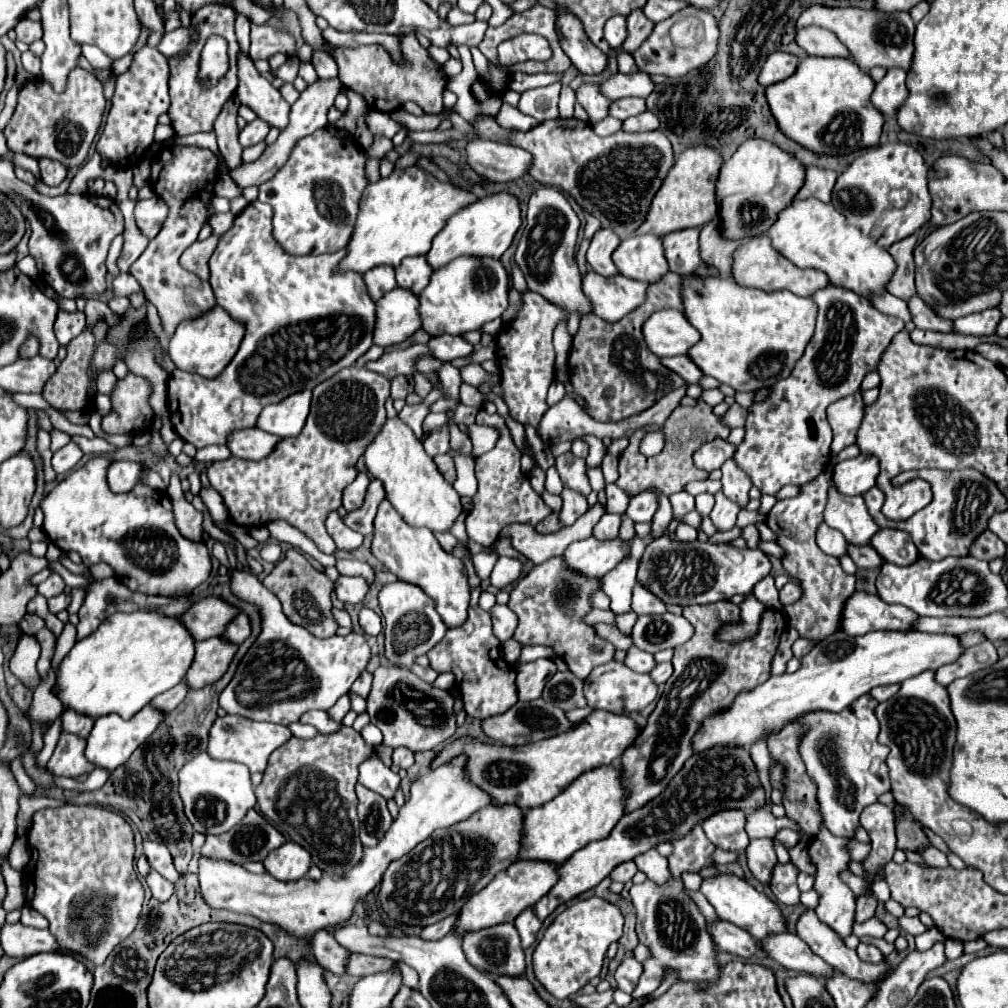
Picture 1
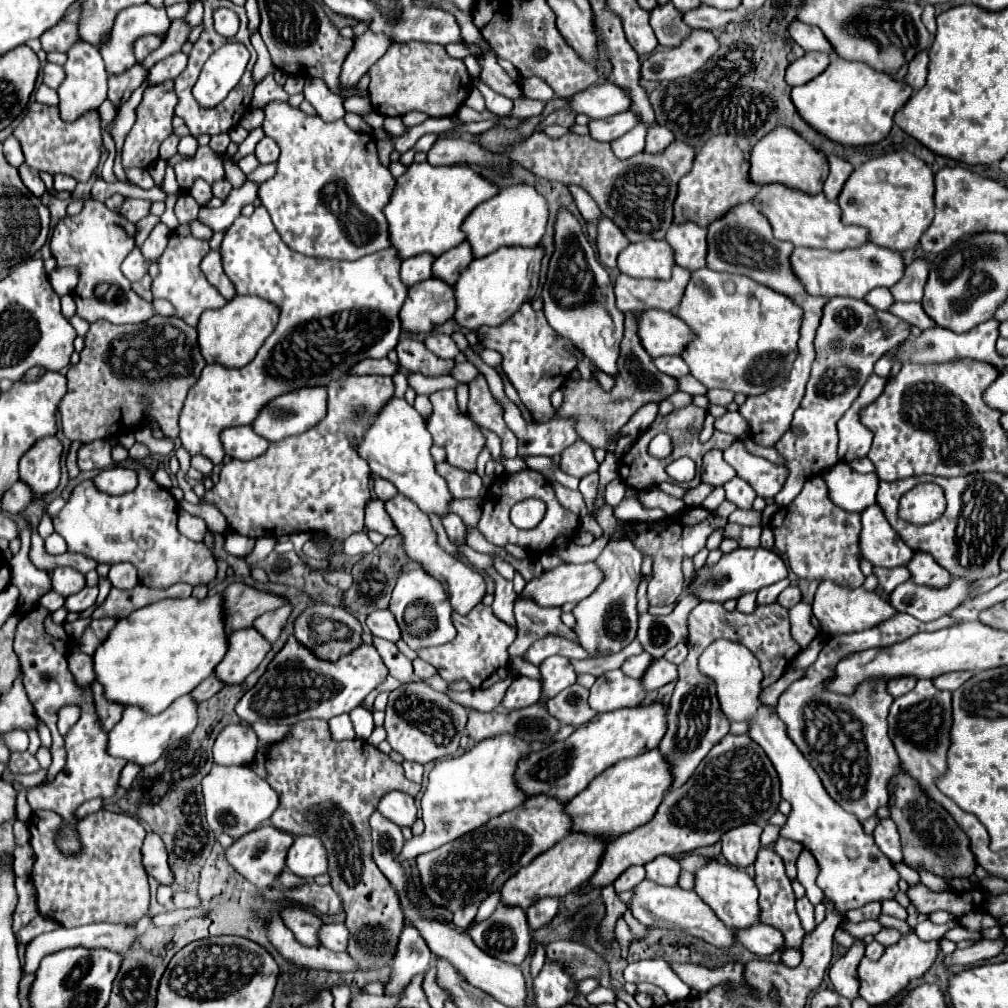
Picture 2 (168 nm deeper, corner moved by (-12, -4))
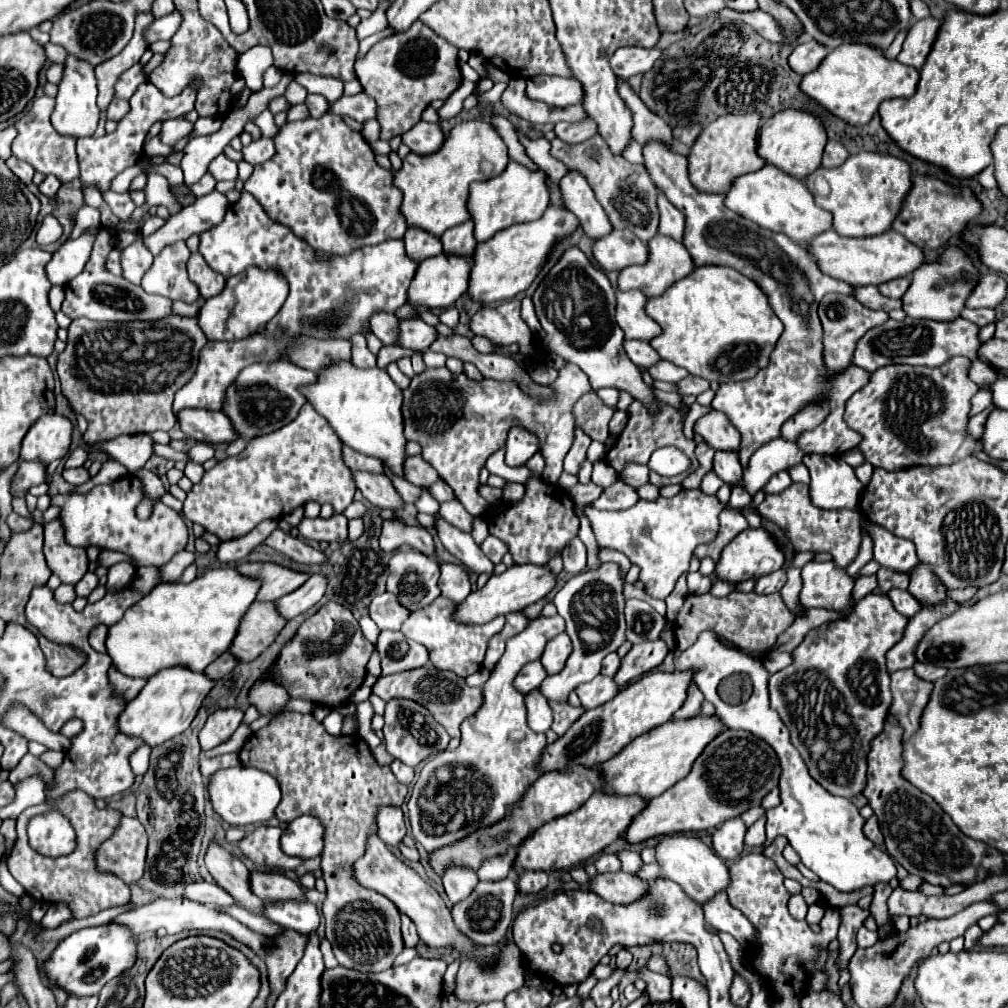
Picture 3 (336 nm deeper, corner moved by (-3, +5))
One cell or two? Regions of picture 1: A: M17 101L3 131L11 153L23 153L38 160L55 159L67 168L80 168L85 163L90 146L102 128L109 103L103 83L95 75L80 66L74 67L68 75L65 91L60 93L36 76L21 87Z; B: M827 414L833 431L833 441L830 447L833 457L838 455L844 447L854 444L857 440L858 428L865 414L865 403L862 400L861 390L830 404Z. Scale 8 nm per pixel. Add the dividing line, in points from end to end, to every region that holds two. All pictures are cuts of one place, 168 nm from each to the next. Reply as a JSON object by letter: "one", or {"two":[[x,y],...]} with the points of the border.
{"A":"one","B":"one"}

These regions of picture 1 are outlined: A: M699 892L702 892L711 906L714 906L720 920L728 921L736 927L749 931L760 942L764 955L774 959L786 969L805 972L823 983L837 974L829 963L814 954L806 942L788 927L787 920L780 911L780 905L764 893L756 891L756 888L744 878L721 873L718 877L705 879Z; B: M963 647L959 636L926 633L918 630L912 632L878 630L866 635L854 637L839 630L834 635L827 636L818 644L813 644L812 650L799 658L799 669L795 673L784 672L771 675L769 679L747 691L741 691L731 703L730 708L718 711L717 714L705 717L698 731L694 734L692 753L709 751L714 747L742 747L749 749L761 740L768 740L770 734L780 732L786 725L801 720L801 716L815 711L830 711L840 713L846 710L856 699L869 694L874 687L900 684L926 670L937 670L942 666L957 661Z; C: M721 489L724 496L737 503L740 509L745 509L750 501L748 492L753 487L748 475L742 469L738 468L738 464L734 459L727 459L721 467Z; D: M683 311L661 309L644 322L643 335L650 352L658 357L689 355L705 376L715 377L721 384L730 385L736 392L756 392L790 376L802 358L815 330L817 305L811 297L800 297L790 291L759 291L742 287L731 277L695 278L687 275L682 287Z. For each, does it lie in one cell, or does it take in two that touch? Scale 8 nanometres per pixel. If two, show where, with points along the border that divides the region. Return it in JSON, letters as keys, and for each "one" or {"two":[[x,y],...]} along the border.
{"A":{"two":[[791,930],[770,934],[759,941]]},"B":"one","C":"one","D":{"two":[[683,311],[685,318],[698,331],[700,336],[698,341],[686,352],[687,354]]}}

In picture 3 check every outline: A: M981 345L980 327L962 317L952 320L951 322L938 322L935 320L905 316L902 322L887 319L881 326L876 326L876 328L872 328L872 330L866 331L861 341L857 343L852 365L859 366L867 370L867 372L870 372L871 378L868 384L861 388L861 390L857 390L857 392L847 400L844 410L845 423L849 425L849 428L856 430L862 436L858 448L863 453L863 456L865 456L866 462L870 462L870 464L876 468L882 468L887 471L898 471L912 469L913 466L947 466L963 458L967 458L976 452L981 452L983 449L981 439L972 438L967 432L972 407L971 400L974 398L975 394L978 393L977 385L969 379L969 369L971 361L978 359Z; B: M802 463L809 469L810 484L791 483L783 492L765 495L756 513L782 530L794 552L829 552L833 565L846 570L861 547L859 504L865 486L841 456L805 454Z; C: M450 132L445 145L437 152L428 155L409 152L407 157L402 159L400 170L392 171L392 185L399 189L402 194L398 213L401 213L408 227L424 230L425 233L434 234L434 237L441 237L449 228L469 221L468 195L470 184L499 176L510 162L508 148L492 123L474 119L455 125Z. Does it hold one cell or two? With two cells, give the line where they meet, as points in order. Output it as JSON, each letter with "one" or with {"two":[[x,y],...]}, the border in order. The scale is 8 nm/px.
{"A":{"two":[[971,360],[966,356],[953,356],[936,366],[889,363],[875,369],[871,373]]},"B":{"two":[[809,485],[809,494],[815,505],[827,509],[848,508],[859,511]]},"C":"one"}

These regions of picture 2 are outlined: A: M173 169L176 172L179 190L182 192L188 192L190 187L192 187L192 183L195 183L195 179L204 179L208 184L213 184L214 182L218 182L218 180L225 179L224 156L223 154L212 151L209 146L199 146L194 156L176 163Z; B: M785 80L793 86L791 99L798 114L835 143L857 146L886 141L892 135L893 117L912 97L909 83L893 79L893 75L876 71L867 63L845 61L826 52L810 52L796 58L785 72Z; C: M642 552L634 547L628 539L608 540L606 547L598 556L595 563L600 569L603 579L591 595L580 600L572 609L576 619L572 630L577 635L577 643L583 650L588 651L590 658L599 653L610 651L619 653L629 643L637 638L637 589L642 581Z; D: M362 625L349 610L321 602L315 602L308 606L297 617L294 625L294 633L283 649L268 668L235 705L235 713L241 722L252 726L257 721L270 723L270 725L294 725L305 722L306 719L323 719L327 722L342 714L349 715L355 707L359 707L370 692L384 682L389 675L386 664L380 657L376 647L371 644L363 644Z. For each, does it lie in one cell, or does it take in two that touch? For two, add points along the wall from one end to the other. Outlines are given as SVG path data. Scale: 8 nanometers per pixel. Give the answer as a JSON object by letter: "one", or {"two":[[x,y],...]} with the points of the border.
{"A":"one","B":{"two":[[832,57],[819,74],[808,82],[793,87]]},"C":"one","D":{"two":[[292,636],[319,658],[331,661],[335,661],[342,654],[363,644]]}}

